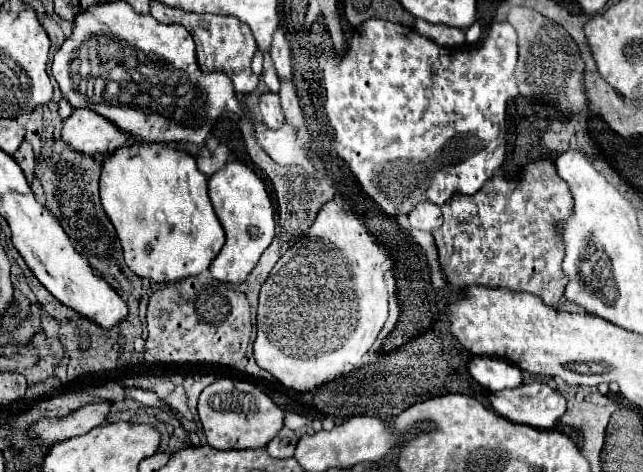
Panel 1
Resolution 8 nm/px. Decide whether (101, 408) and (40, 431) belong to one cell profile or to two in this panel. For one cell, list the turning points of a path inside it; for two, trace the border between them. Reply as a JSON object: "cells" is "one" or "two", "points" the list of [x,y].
{"cells":"one","points":[[70,425]]}

